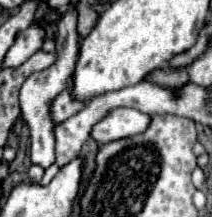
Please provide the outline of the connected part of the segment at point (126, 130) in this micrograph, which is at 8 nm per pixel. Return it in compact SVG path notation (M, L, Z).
M115 108L91 128L89 136L97 144L107 144L107 142L113 142L119 138L129 138L129 136L143 132L149 126L149 120L151 120L151 116L139 114L139 110Z

